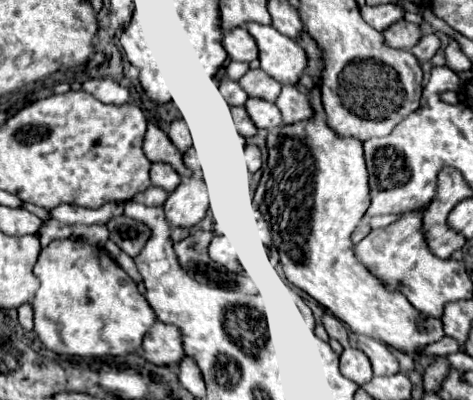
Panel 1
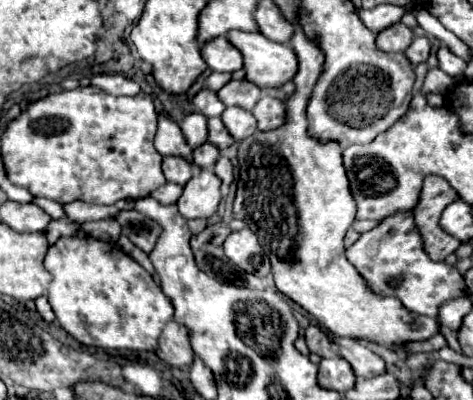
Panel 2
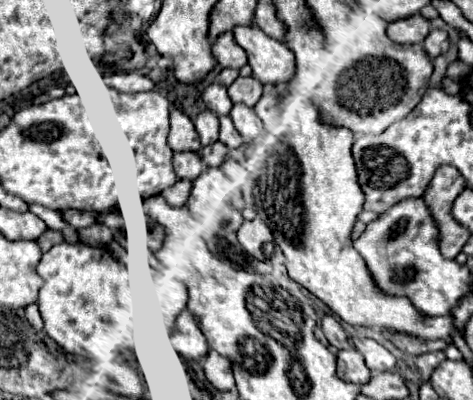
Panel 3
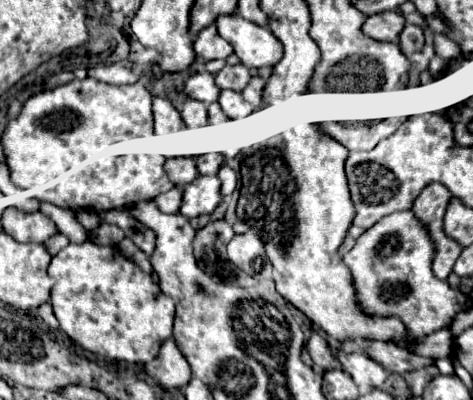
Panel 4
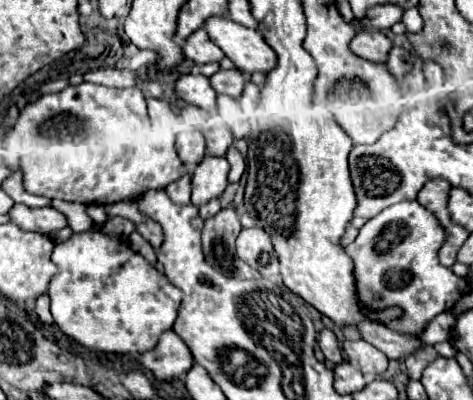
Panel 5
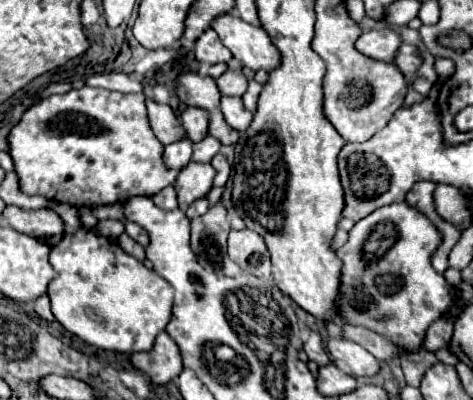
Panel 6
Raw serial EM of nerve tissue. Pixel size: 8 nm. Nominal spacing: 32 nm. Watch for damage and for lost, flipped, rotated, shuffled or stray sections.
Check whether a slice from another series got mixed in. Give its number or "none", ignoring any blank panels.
none

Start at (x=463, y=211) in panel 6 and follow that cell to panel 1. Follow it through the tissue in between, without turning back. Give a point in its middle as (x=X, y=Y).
(x=465, y=218)

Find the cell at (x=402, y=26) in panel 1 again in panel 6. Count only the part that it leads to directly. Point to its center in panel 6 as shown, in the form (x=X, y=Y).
(x=381, y=45)

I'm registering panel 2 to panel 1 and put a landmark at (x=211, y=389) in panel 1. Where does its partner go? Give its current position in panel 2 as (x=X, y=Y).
(x=223, y=388)

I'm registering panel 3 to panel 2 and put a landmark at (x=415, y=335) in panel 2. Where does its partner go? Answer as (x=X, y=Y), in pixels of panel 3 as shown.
(x=424, y=334)

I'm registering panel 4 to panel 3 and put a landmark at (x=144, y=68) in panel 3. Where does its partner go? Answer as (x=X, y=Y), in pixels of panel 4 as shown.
(x=129, y=61)

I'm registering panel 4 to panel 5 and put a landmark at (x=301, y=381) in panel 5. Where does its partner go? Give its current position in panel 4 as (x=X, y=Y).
(x=286, y=388)

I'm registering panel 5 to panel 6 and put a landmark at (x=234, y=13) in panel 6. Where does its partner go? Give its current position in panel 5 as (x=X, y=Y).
(x=224, y=12)

